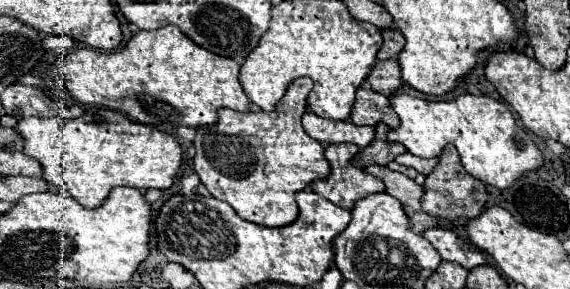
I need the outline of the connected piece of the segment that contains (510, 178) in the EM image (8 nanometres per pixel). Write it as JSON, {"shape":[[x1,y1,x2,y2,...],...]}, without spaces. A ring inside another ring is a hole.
{"shape":[[465,93,445,103,429,103,411,95,393,95,391,105,399,115,401,125,389,133,389,141,403,143,407,151,417,157,439,157,443,147,453,143,465,171,497,189,509,189,527,171,535,171,543,165,543,155,531,135,515,123,505,103,487,95,477,97]]}

